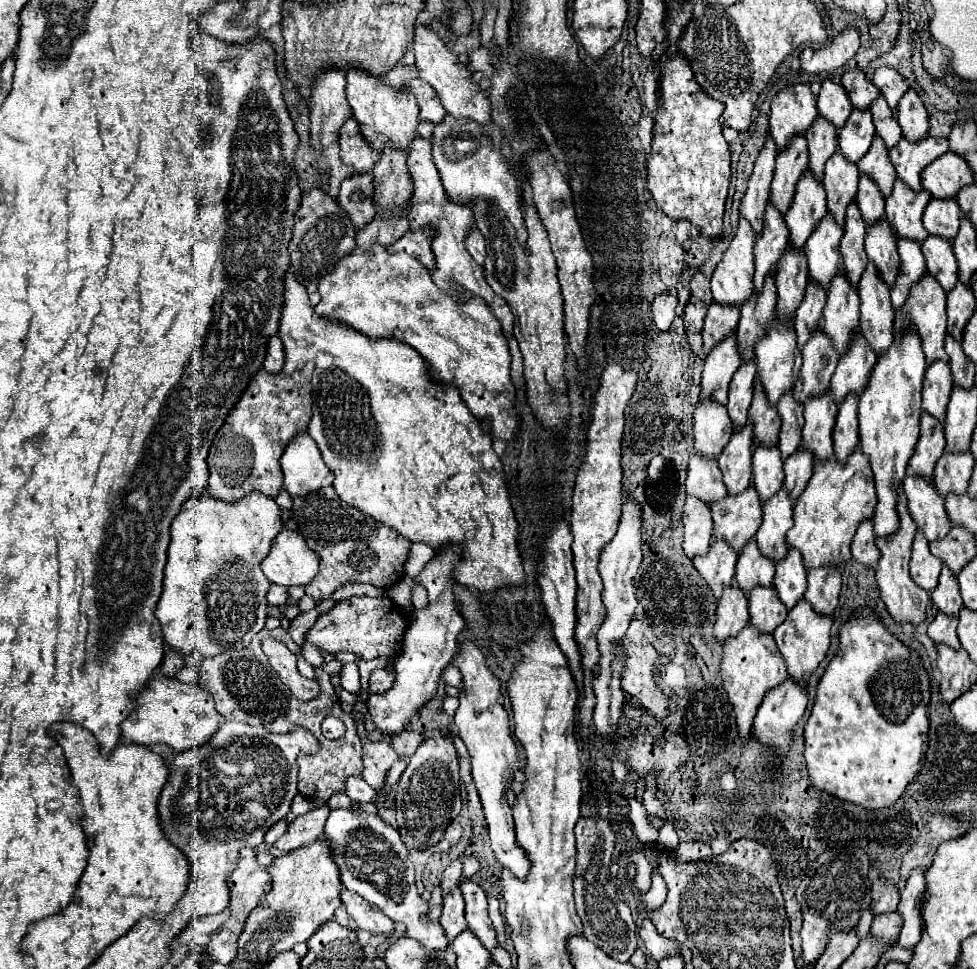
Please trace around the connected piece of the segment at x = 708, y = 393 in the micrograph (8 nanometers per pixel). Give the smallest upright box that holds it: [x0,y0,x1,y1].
[702,336,742,404]

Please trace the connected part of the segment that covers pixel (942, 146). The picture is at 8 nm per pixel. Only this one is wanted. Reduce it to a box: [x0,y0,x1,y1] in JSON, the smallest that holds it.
[890,136,948,190]

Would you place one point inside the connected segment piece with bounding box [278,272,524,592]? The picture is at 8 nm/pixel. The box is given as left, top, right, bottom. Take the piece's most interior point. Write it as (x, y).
(407, 452)

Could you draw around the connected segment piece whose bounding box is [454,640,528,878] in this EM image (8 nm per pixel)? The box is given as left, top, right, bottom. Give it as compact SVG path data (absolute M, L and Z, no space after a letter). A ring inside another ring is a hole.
M464 642L460 648L460 654L456 658L456 666L460 668L464 676L464 690L460 692L460 706L456 710L454 722L458 728L458 736L464 740L470 756L472 756L472 780L476 784L484 818L486 818L486 830L490 836L490 844L494 850L494 856L500 860L502 866L512 870L516 878L528 876L528 860L524 858L524 852L516 848L516 836L514 836L514 820L512 820L512 808L508 804L506 792L510 788L512 772L520 768L518 762L518 748L510 736L510 722L508 714L500 704L500 680L486 668L482 650L474 642Z

